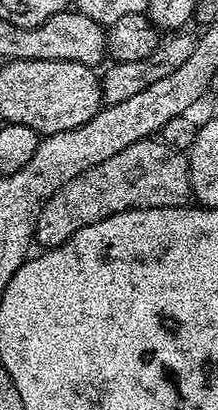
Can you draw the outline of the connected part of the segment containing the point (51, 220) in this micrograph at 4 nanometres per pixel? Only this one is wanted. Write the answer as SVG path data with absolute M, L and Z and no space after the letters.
M160 140L136 142L123 148L123 152L115 152L111 160L103 160L103 164L75 176L75 180L71 180L58 194L51 196L49 203L37 215L35 242L41 248L61 246L76 230L97 218L105 217L106 214L117 214L120 210L139 206L172 206L178 200L188 199L190 194L189 159L182 151Z

